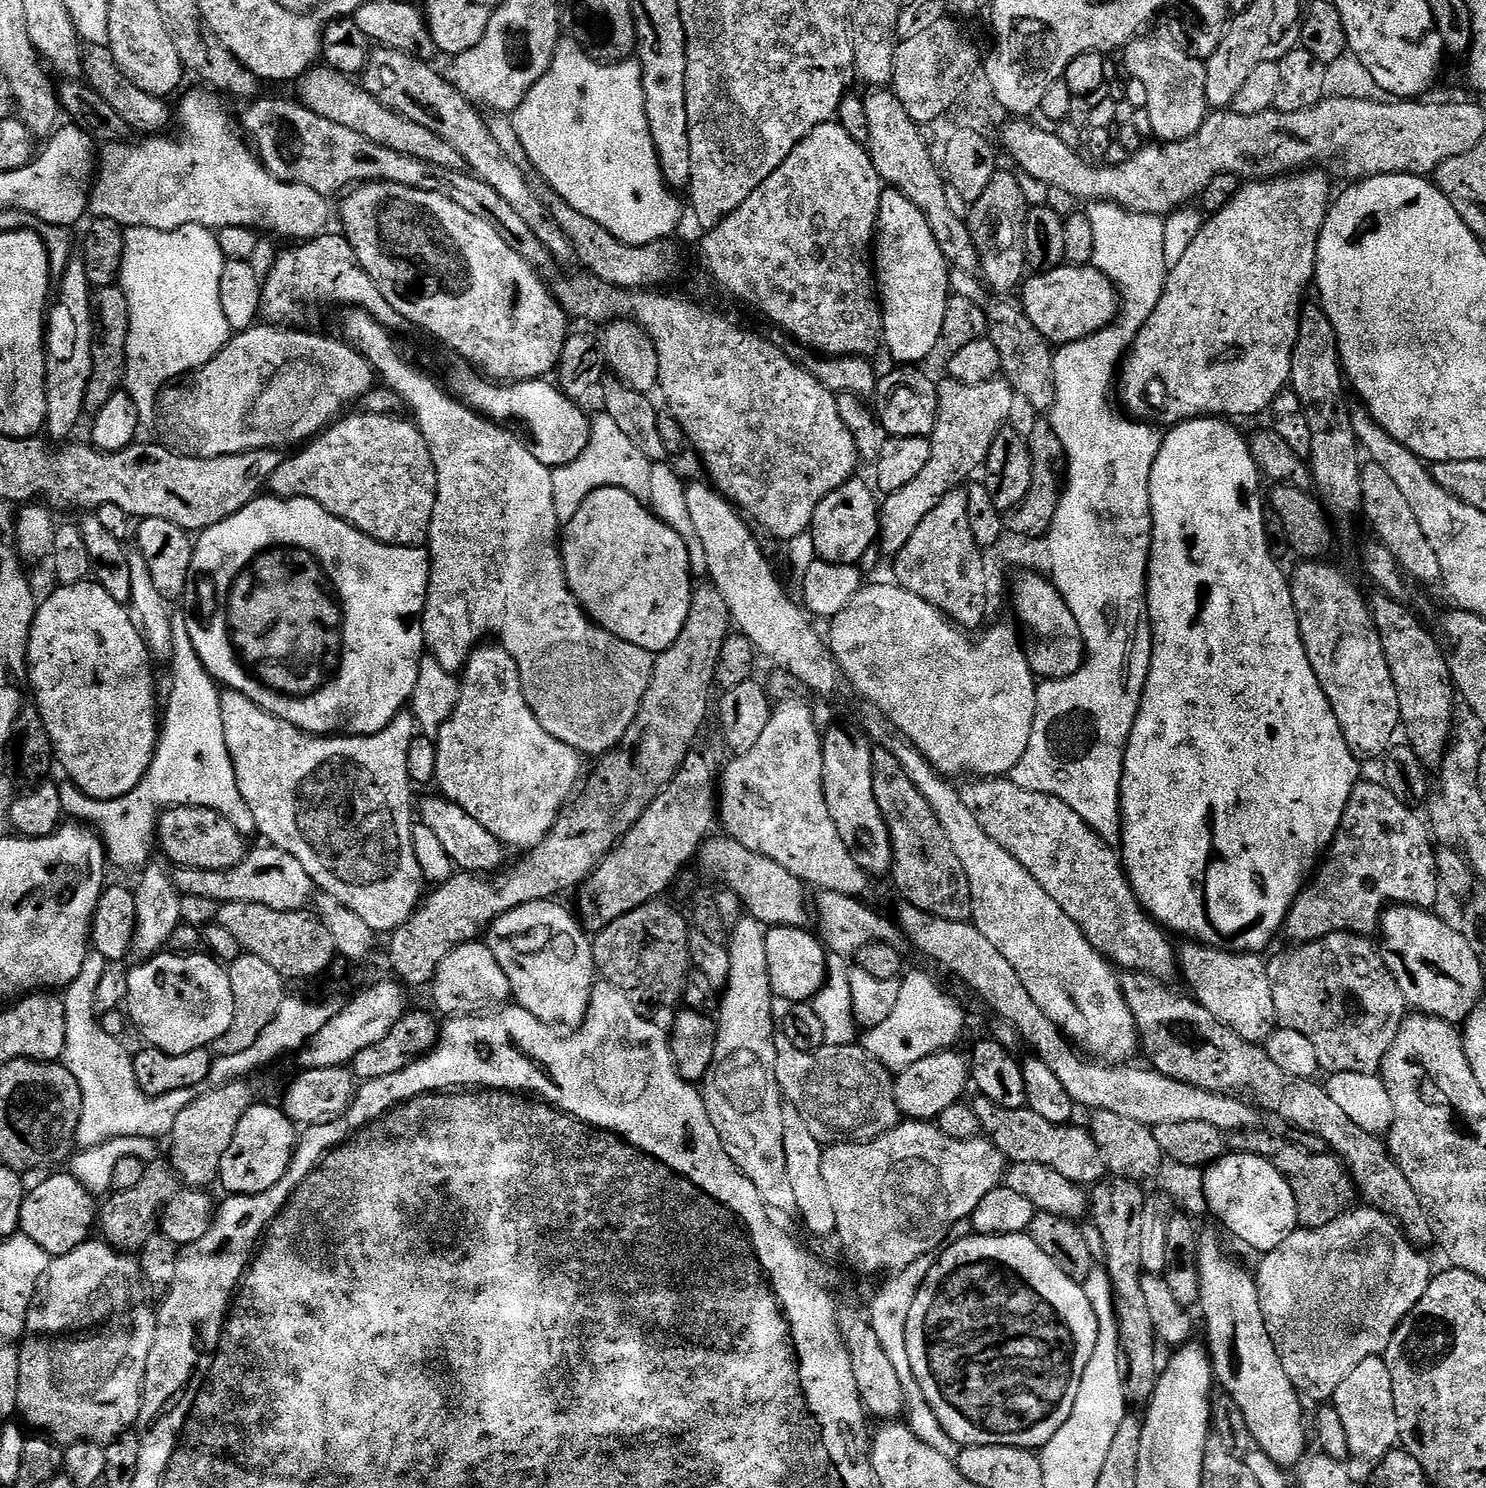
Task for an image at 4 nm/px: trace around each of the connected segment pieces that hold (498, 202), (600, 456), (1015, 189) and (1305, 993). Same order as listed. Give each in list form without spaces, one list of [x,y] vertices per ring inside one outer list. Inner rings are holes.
[[[286,100],[253,101],[242,116],[241,129],[251,142],[260,158],[260,163],[272,177],[287,184],[308,186],[325,198],[341,195],[349,188],[363,183],[379,183],[404,185],[407,188],[417,188],[430,194],[442,194],[442,198],[450,198],[450,202],[462,206],[474,218],[487,222],[498,230],[498,238],[514,250],[514,254],[526,258],[529,266],[537,270],[553,267],[554,261],[550,253],[544,249],[542,242],[530,234],[530,229],[522,218],[498,193],[486,186],[477,176],[465,170],[455,172],[449,168],[439,168],[425,160],[413,156],[400,155],[396,151],[383,147],[381,144],[370,142],[364,135],[349,127],[339,126],[314,114],[309,108]],[[252,139],[252,140],[251,140]]]
[[[597,414],[597,416],[591,417],[591,421],[592,437],[586,446],[586,450],[582,450],[582,454],[574,462],[570,462],[561,468],[552,469],[554,514],[558,514],[561,525],[568,524],[570,518],[574,518],[574,514],[578,514],[584,499],[590,494],[594,494],[594,490],[599,488],[627,488],[639,500],[650,501],[650,474],[652,473],[653,461],[648,460],[646,454],[642,454],[642,450],[638,450],[638,446],[634,446],[634,442],[630,442],[630,438],[626,438],[626,434],[622,434],[622,429],[615,424],[614,418]]]
[[[997,171],[996,177],[986,186],[986,194],[970,206],[967,226],[980,259],[979,275],[997,297],[1004,298],[1021,287],[1026,276],[1024,262],[1024,227],[1028,217],[1029,202],[1022,194],[1020,181],[1014,175]]]
[[[1335,932],[1321,940],[1311,940],[1309,944],[1301,944],[1293,947],[1293,952],[1284,952],[1281,956],[1276,956],[1273,960],[1267,961],[1268,977],[1270,978],[1270,990],[1274,990],[1274,1010],[1276,1011],[1277,1021],[1283,1027],[1290,1030],[1298,1030],[1298,1034],[1306,1034],[1310,1042],[1314,1042],[1314,1050],[1318,1050],[1318,1062],[1325,1073],[1354,1071],[1356,1074],[1379,1073],[1384,1067],[1384,1059],[1394,1046],[1394,1038],[1398,1038],[1398,1030],[1402,1026],[1406,1015],[1406,1005],[1402,990],[1398,990],[1398,982],[1394,982],[1392,971],[1384,965],[1384,957],[1378,951],[1375,943],[1371,944],[1371,939],[1356,936],[1353,932]]]

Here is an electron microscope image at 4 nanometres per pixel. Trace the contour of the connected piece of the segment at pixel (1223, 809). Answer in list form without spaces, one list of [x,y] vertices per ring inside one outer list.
[[[1197,418],[1186,420],[1167,429],[1166,435],[1161,439],[1158,458],[1154,458],[1154,466],[1150,470],[1150,506],[1152,507],[1152,549],[1148,559],[1148,617],[1152,623],[1152,657],[1150,658],[1150,674],[1142,694],[1142,702],[1138,710],[1138,718],[1134,722],[1134,730],[1128,739],[1128,745],[1124,751],[1124,769],[1122,770],[1122,790],[1120,791],[1120,844],[1122,851],[1122,863],[1124,871],[1128,874],[1128,881],[1136,895],[1136,901],[1144,908],[1144,911],[1169,933],[1177,932],[1192,942],[1199,942],[1209,948],[1220,948],[1223,952],[1246,952],[1249,954],[1263,953],[1263,948],[1275,938],[1283,929],[1284,921],[1288,918],[1288,912],[1292,903],[1300,895],[1305,887],[1306,878],[1313,875],[1318,861],[1327,853],[1332,839],[1336,836],[1338,826],[1342,822],[1342,814],[1346,810],[1346,802],[1350,802],[1350,794],[1354,786],[1361,779],[1360,768],[1355,754],[1346,746],[1346,738],[1342,734],[1342,726],[1338,726],[1338,718],[1314,674],[1314,666],[1310,666],[1310,658],[1306,654],[1306,646],[1302,642],[1302,634],[1298,626],[1298,614],[1294,610],[1294,598],[1292,597],[1292,585],[1289,577],[1279,568],[1277,557],[1273,556],[1266,530],[1264,529],[1264,510],[1266,496],[1260,493],[1262,477],[1260,468],[1254,462],[1249,441],[1240,437],[1236,428],[1231,428],[1231,423],[1220,418]]]

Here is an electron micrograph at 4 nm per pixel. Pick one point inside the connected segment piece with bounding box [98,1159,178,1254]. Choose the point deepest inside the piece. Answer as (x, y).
(129, 1218)

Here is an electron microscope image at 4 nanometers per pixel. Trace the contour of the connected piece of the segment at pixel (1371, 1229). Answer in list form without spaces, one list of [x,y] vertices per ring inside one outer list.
[[[1356,1206],[1351,1212],[1342,1214],[1334,1222],[1321,1228],[1297,1228],[1296,1232],[1290,1234],[1277,1249],[1263,1253],[1261,1260],[1264,1261],[1260,1264],[1260,1272],[1255,1273],[1258,1302],[1262,1306],[1262,1318],[1266,1322],[1270,1338],[1274,1342],[1274,1350],[1282,1362],[1282,1370],[1286,1370],[1286,1374],[1290,1374],[1290,1382],[1294,1382],[1296,1391],[1300,1393],[1301,1397],[1308,1399],[1309,1396],[1312,1400],[1320,1400],[1316,1402],[1331,1401],[1335,1397],[1338,1386],[1342,1386],[1342,1382],[1346,1382],[1350,1370],[1354,1370],[1360,1363],[1366,1362],[1366,1358],[1384,1355],[1384,1351],[1390,1346],[1390,1338],[1394,1338],[1400,1323],[1412,1313],[1414,1306],[1418,1306],[1418,1302],[1426,1294],[1428,1283],[1433,1278],[1434,1267],[1432,1268],[1431,1262],[1420,1252],[1423,1251],[1404,1235],[1404,1231],[1391,1216],[1387,1216],[1377,1208]]]

